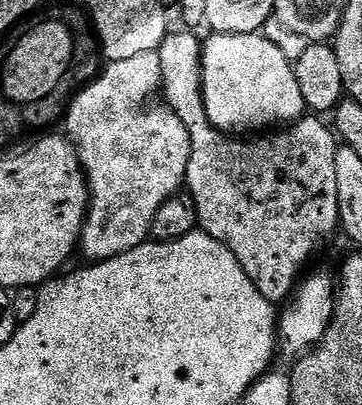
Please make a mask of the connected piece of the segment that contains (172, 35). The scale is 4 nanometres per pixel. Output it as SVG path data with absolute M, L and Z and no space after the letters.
M192 31L181 32L169 32L168 38L160 44L158 50L158 85L161 90L164 88L163 104L167 105L169 109L172 109L174 115L178 115L178 119L182 119L182 123L186 123L186 131L190 131L190 163L186 167L184 185L186 186L186 192L191 195L196 204L198 226L203 233L210 235L214 239L218 239L218 243L222 243L222 247L226 247L232 252L234 259L238 259L238 263L242 263L246 275L250 275L250 283L254 283L254 287L258 287L258 291L262 291L262 295L266 295L268 301L273 303L287 302L295 294L298 288L298 282L305 276L306 270L304 268L307 267L308 260L315 255L316 248L332 232L337 232L340 223L340 212L338 211L338 179L334 175L334 155L338 148L337 134L329 126L328 130L320 122L323 120L316 115L305 115L299 121L291 122L283 131L272 131L267 135L256 135L251 139L241 139L239 136L229 135L223 133L220 129L216 129L214 123L210 123L210 119L206 115L206 107L204 106L204 59L202 56L201 38L196 38L197 34Z

